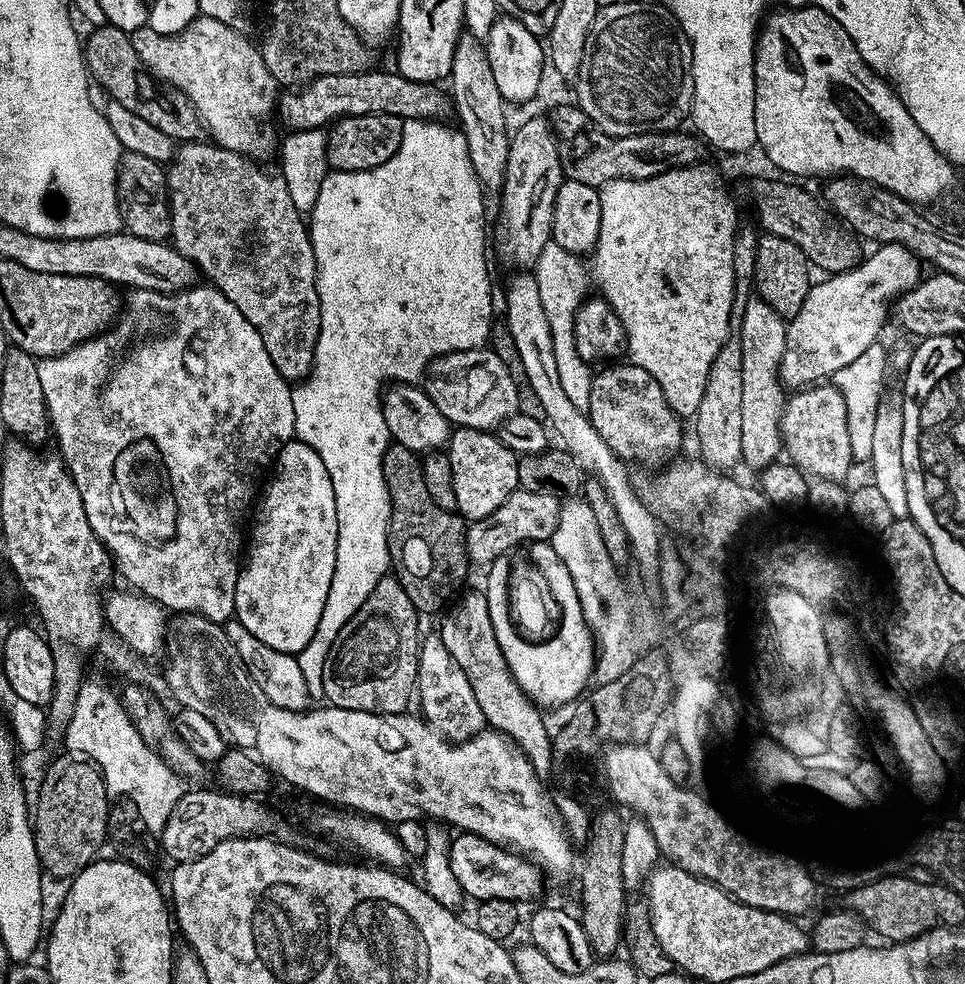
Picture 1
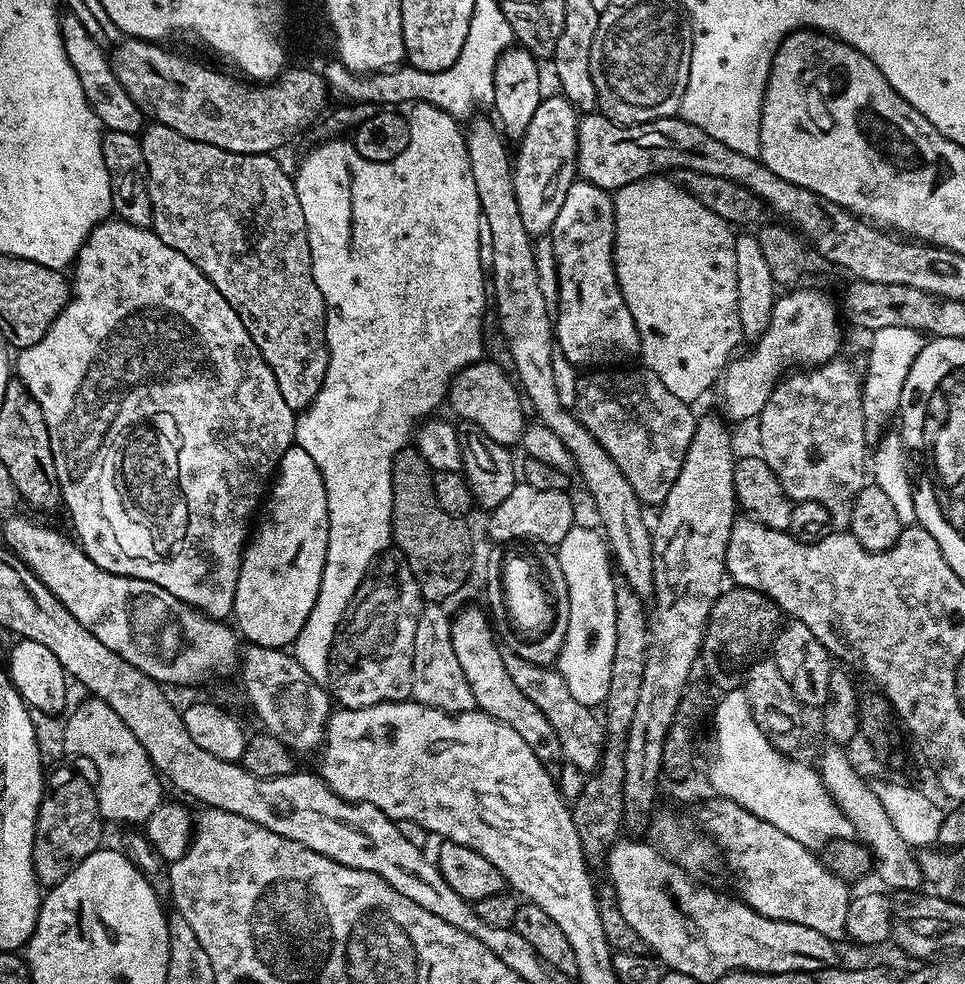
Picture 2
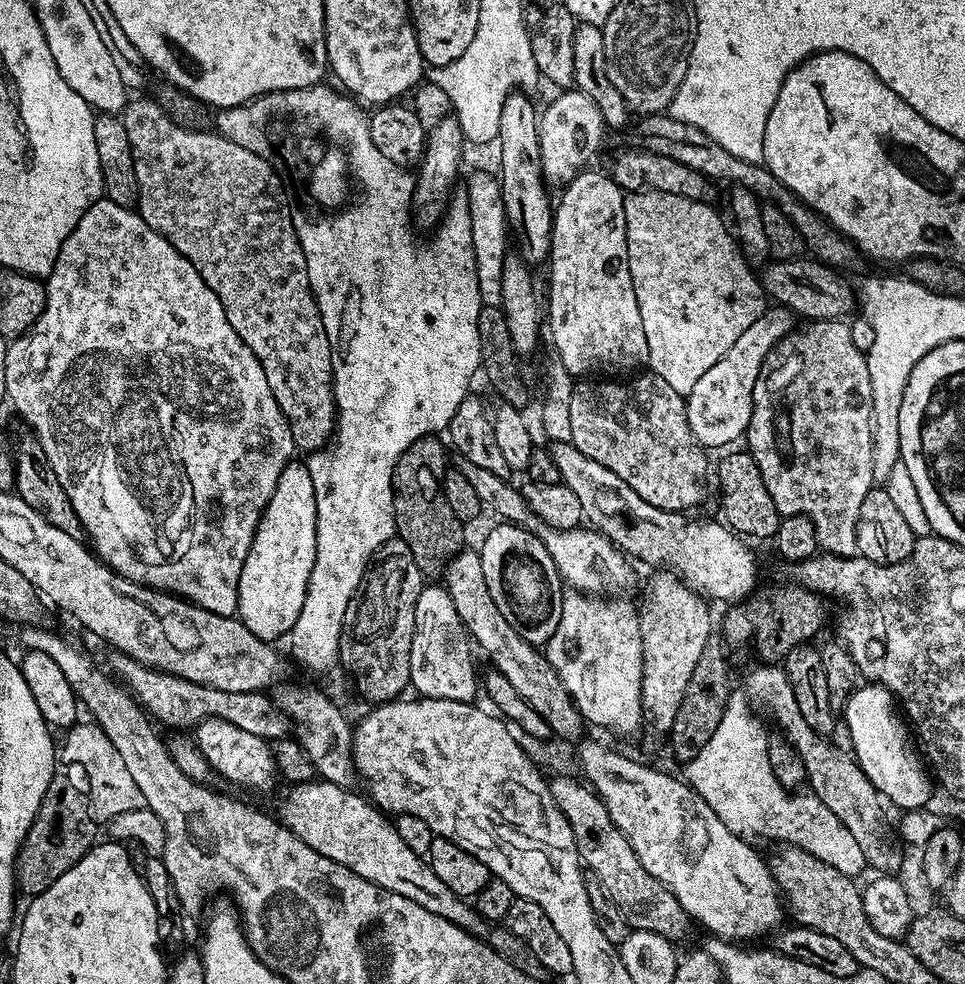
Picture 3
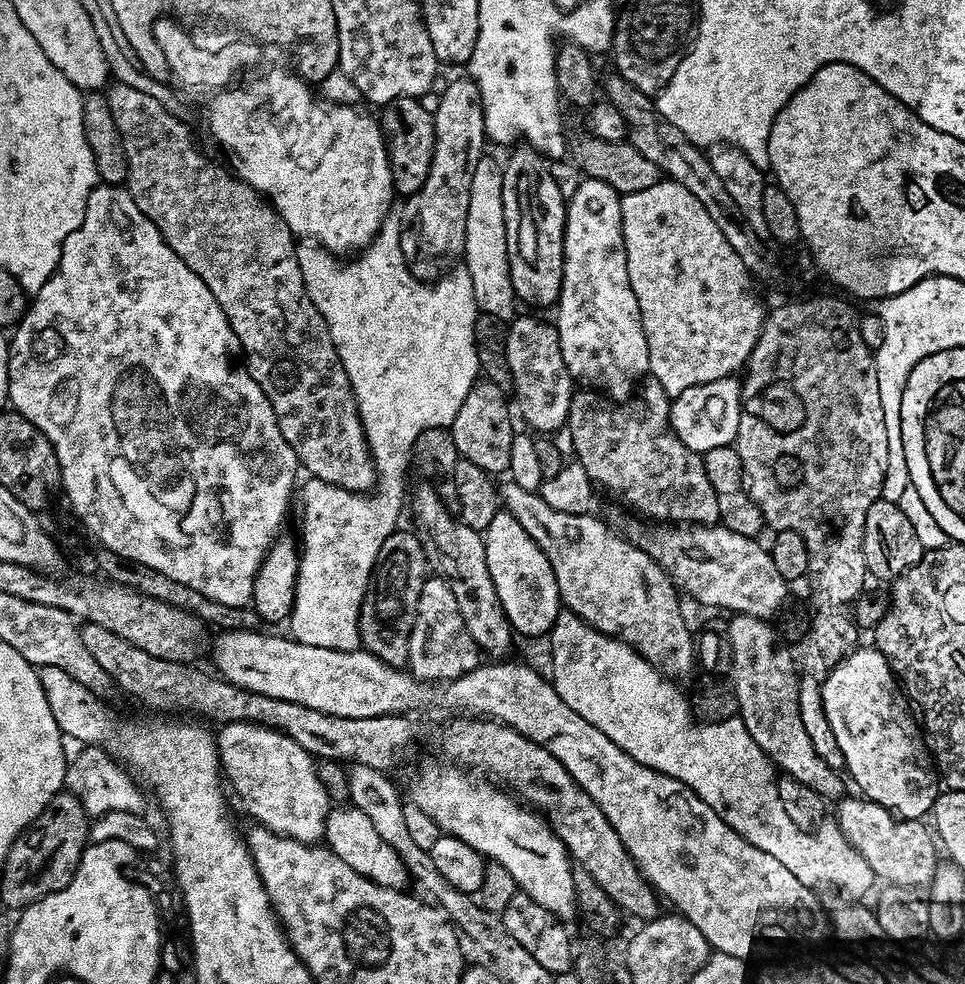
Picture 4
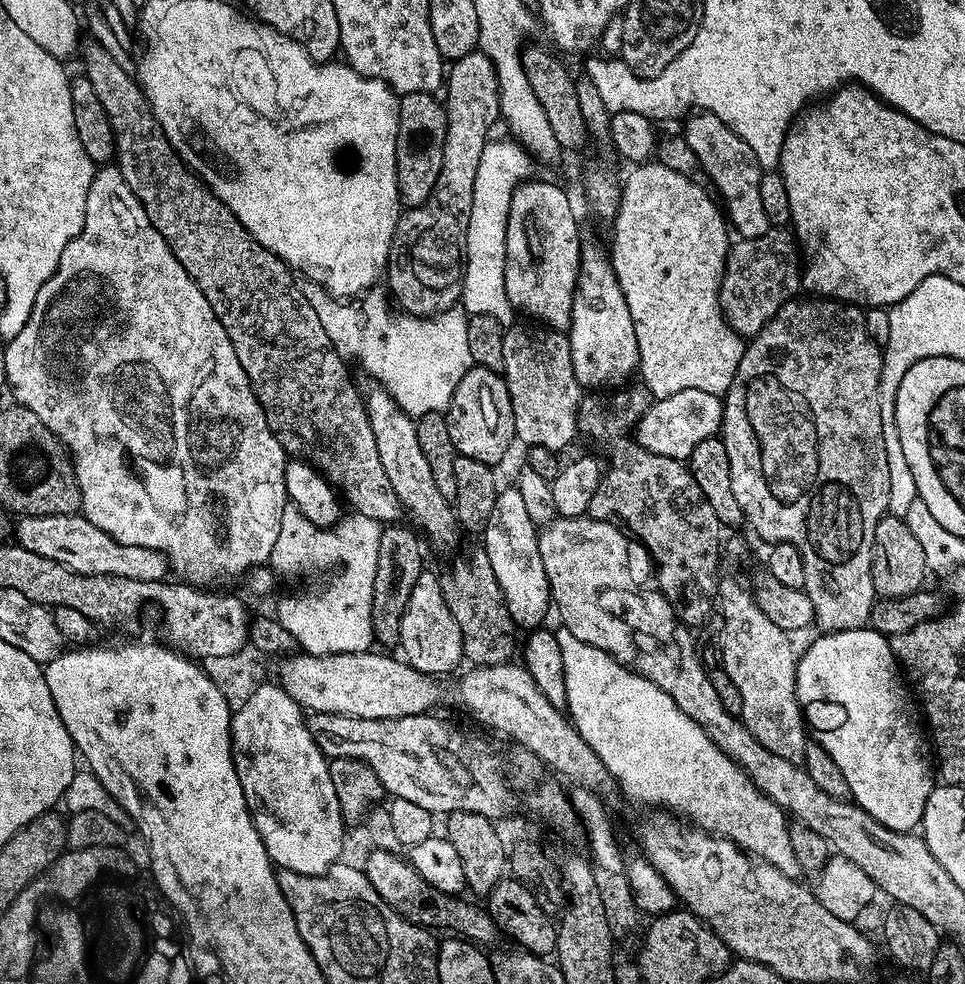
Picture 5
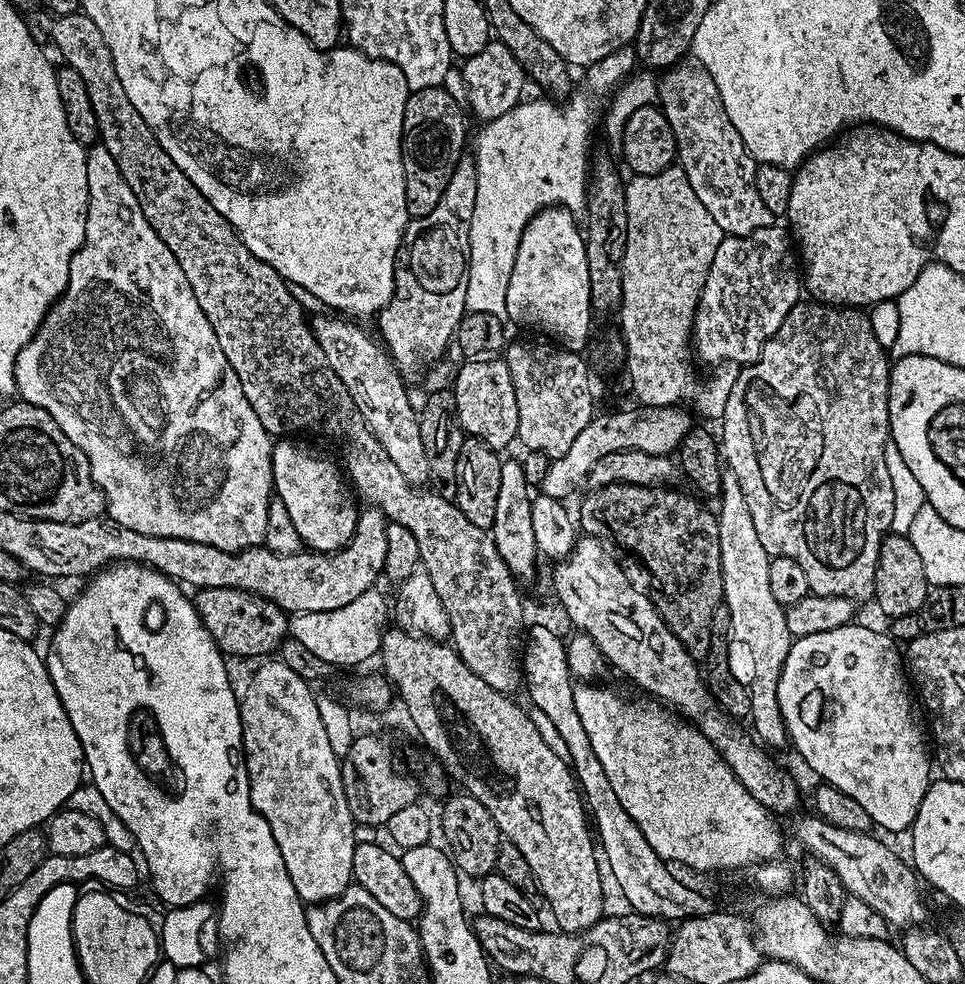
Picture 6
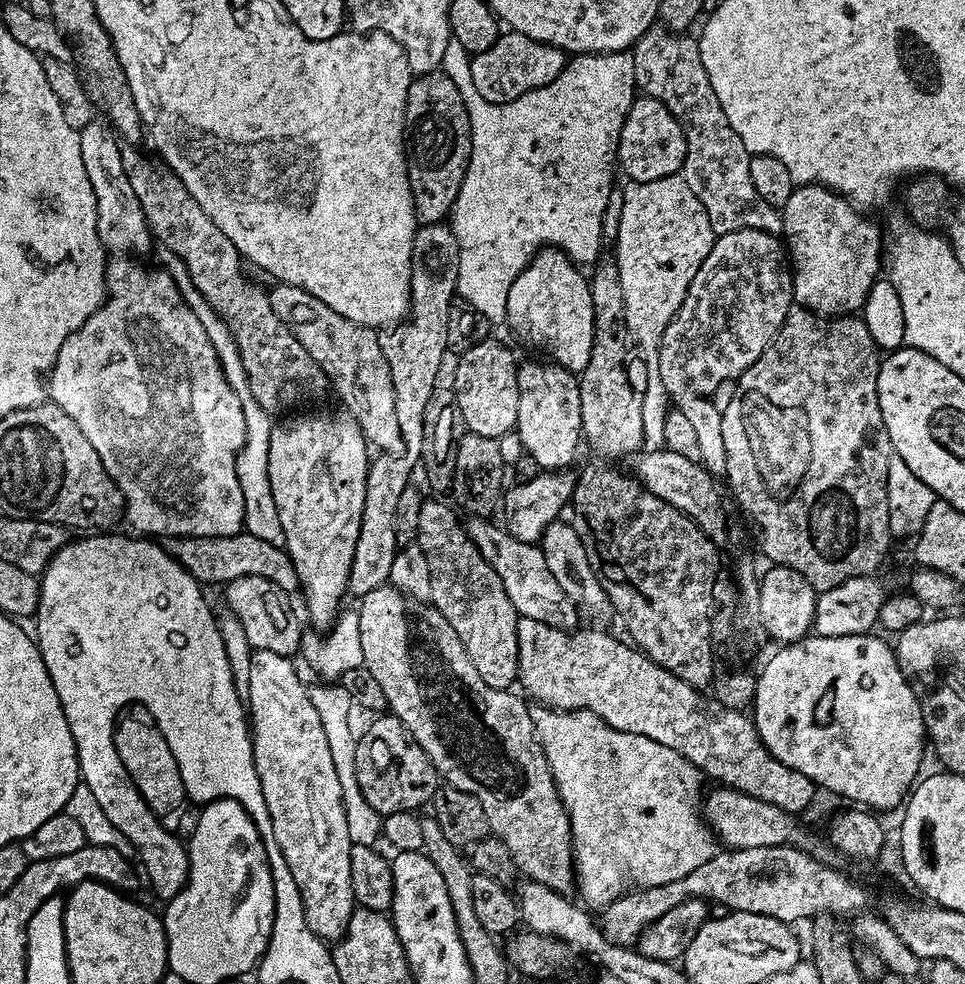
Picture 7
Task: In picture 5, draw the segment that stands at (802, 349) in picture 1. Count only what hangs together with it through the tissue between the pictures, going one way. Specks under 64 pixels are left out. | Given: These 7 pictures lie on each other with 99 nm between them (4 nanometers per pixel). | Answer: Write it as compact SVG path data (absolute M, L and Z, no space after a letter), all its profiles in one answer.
M678 390L678 394L653 399L646 414L635 426L634 440L647 452L687 461L694 446L702 442L702 438L717 435L723 422L724 402L721 397L706 394L706 390Z

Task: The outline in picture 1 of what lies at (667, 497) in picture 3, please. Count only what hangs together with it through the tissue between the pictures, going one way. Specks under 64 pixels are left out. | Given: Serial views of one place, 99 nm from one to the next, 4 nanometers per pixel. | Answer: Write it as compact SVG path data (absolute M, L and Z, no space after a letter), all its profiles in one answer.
M616 362L601 368L604 369L592 378L586 415L606 446L625 462L637 460L640 464L660 466L671 461L679 453L676 451L680 448L682 420L666 402L658 382L631 362Z

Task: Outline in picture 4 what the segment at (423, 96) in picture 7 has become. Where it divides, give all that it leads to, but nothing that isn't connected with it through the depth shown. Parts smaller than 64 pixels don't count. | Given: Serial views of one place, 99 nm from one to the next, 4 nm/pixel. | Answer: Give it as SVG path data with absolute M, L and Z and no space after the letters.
M403 96L383 105L378 112L380 131L388 145L388 161L392 167L392 187L397 193L410 197L422 190L430 162L434 158L434 118L432 112L415 96Z

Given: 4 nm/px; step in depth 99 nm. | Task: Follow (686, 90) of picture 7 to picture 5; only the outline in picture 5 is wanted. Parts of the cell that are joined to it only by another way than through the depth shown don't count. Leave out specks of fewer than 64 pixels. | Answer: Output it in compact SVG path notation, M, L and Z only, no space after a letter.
M693 111L683 124L683 138L694 152L699 171L701 173L704 171L708 175L707 183L720 191L719 199L722 201L727 219L733 225L734 223L763 225L766 221L766 210L762 210L762 198L758 191L762 169L758 158L754 158L754 150L750 150L750 146L746 146L746 142L742 142L742 138L738 138L738 134L734 134L734 130L726 126L726 122L722 122L722 118L709 112Z

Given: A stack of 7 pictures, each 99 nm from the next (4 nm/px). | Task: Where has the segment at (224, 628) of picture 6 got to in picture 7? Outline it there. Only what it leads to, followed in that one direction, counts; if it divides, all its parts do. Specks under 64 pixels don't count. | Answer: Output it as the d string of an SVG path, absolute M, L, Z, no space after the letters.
M247 576L234 578L229 584L223 585L222 592L223 603L234 614L234 618L242 622L242 630L246 630L246 638L253 650L270 650L270 654L282 654L289 658L300 652L302 616L298 608L296 613L292 605L293 597L284 592L282 586L270 582L270 578Z

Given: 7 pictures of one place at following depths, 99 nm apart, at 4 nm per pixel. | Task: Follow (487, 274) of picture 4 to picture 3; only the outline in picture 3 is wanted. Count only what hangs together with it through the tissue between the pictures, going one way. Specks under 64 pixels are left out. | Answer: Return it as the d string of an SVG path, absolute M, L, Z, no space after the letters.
M472 172L468 176L466 195L470 206L470 238L474 242L480 302L483 307L498 308L502 302L502 262L510 250L510 229L504 213L499 179L493 173L491 176L488 172Z

